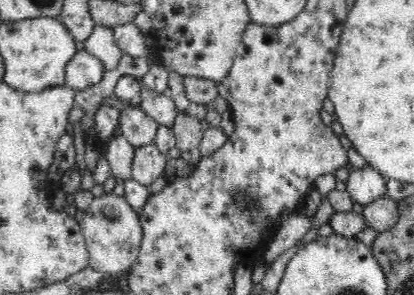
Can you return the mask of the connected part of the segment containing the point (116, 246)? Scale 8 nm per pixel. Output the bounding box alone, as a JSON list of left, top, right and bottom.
[79,192,142,274]

